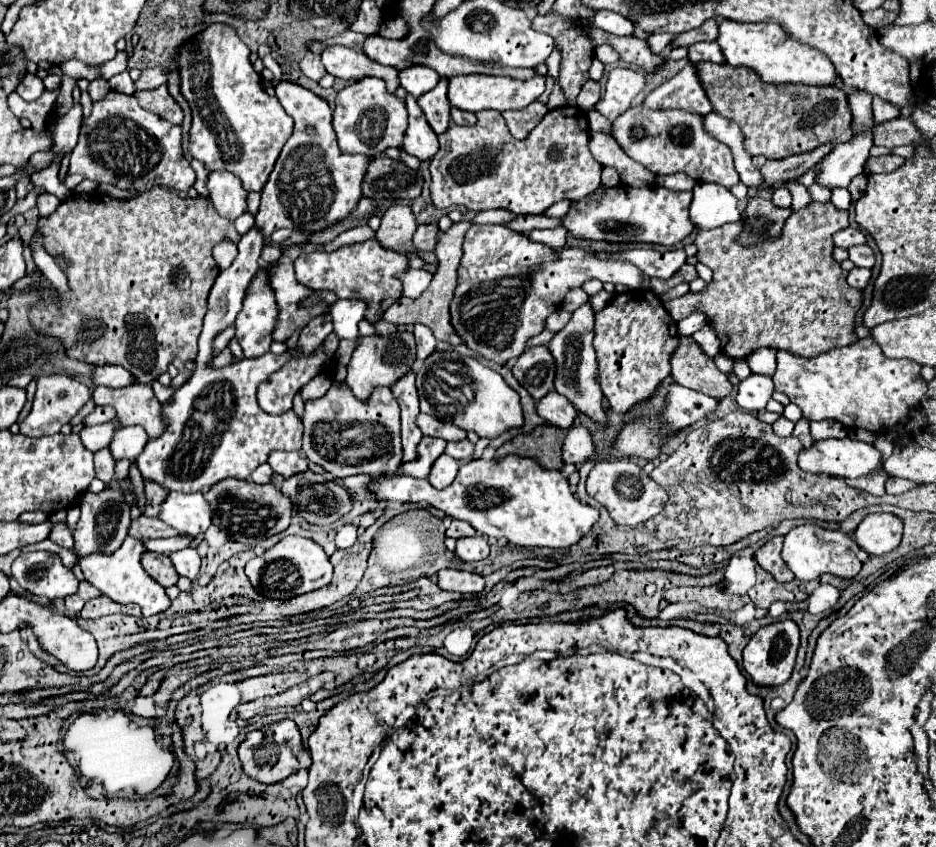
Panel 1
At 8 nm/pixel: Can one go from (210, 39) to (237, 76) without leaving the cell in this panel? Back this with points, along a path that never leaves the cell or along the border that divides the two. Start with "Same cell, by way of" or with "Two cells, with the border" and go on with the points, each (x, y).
Same cell, by way of (240, 68)

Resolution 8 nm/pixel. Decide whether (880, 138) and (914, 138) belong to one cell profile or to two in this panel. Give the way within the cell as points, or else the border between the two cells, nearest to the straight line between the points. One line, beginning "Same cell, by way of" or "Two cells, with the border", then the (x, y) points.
Same cell, by way of (897, 137)

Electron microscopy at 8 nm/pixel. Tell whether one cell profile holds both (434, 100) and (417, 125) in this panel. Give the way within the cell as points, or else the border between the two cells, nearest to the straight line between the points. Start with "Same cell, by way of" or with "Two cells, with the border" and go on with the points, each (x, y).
Two cells, with the border (417, 99), (418, 106), (424, 111), (428, 124), (438, 135)

